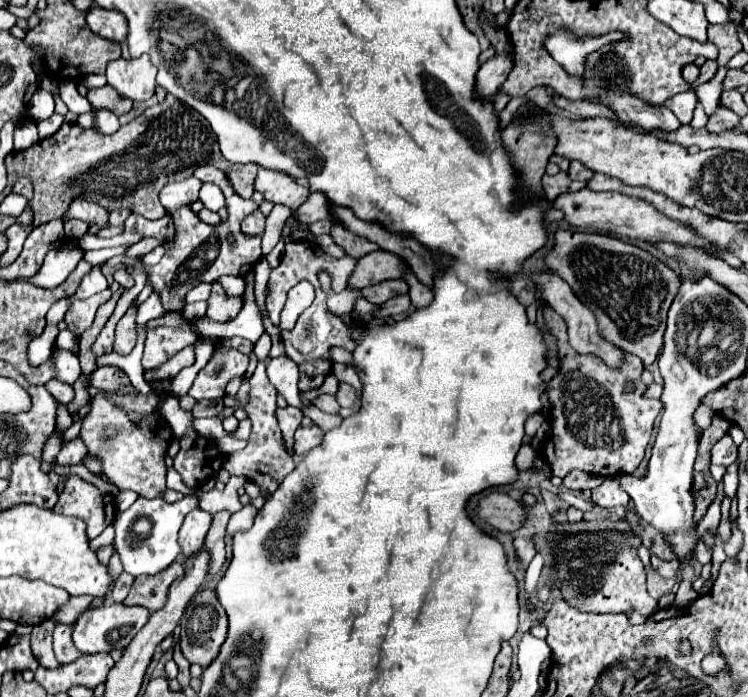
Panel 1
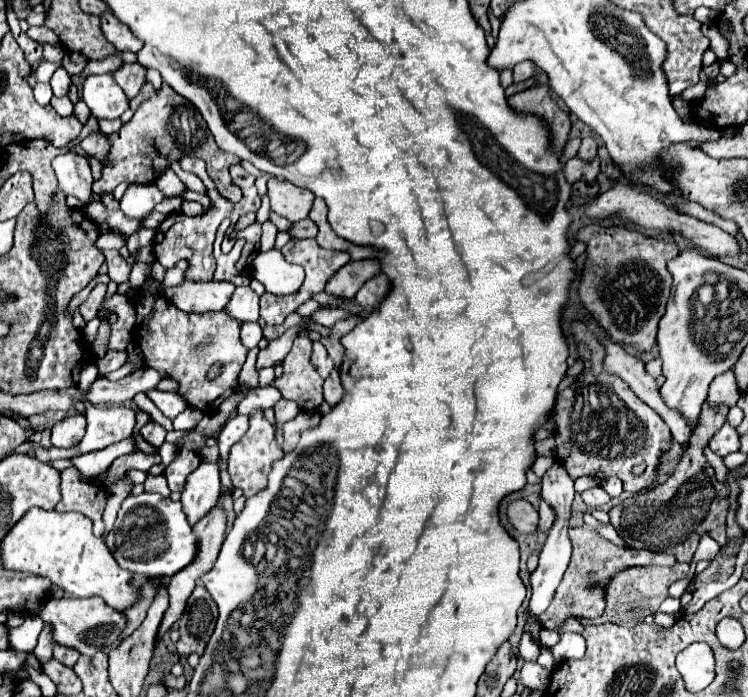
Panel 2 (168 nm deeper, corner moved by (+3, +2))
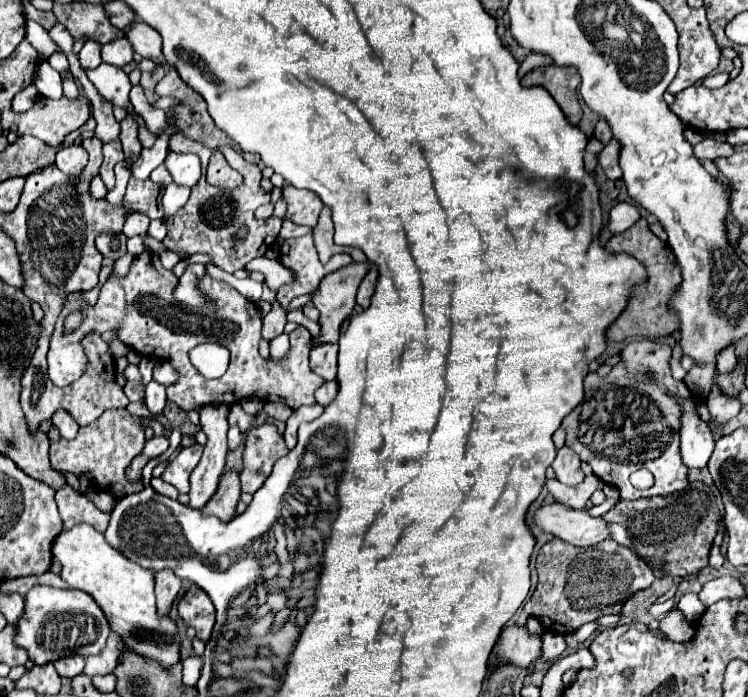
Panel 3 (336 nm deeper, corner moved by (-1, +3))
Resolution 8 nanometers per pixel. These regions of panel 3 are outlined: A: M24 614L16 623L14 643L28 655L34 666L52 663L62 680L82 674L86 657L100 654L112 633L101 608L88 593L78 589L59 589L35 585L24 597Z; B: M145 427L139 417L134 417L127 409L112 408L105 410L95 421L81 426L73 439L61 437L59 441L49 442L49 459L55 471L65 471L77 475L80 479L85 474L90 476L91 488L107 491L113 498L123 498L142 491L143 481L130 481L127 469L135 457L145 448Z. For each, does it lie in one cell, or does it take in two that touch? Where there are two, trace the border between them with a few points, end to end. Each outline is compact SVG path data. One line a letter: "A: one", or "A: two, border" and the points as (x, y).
A: two, border (85, 657), (80, 654), (70, 654), (57, 658), (54, 662)
B: one

